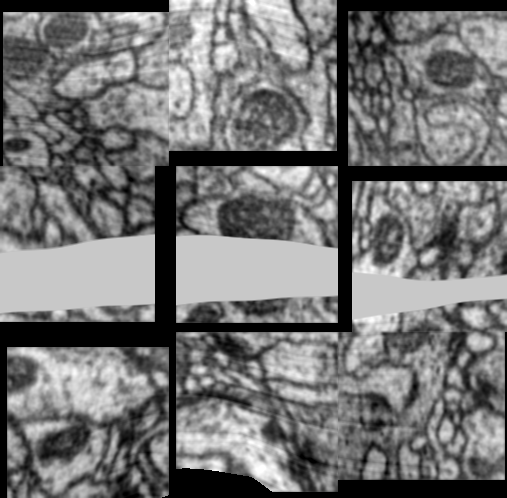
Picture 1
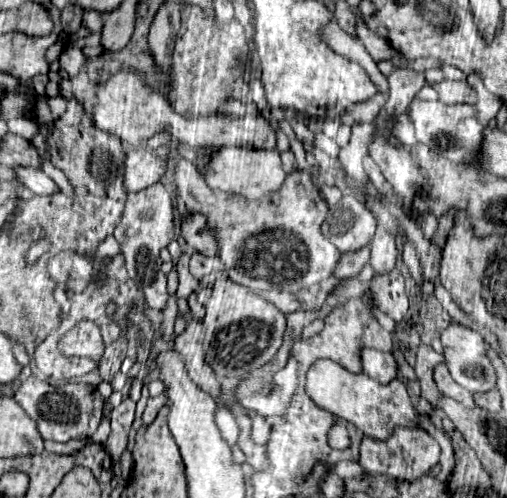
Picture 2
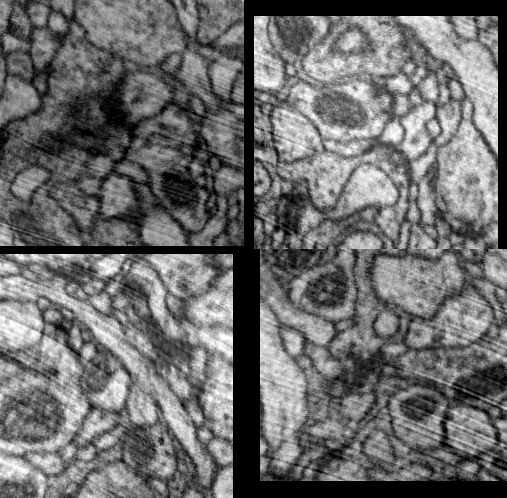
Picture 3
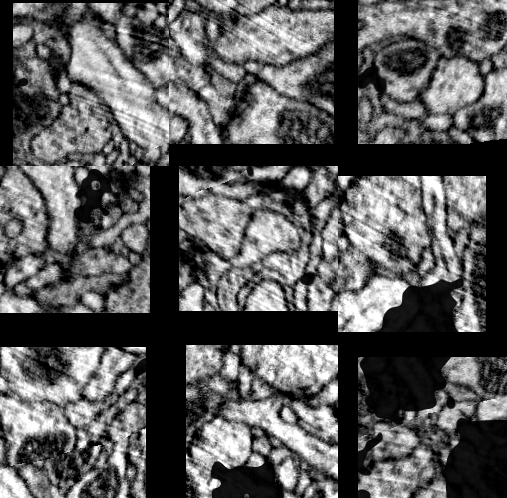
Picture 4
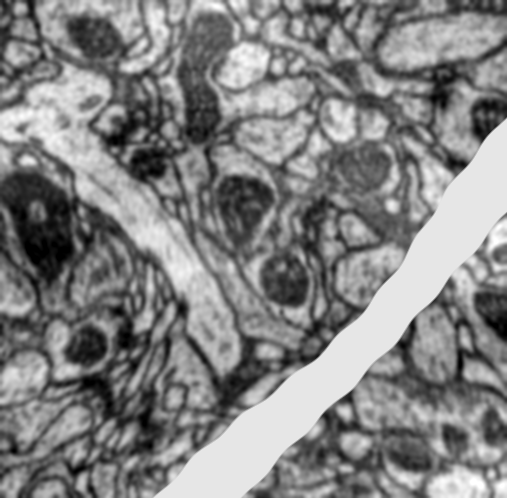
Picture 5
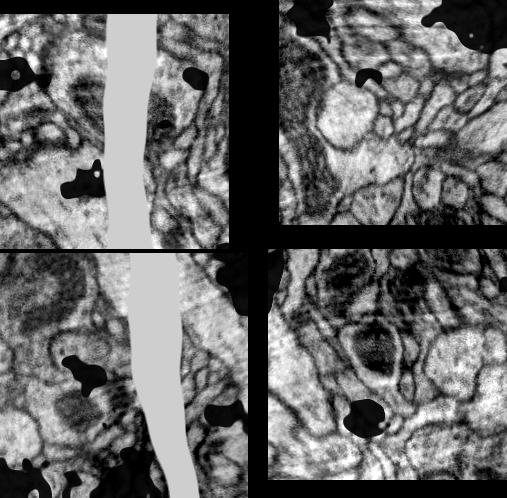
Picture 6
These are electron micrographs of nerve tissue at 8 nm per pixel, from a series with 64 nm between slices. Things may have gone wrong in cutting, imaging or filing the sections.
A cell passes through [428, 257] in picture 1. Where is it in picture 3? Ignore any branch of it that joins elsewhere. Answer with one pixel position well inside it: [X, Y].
[127, 168]

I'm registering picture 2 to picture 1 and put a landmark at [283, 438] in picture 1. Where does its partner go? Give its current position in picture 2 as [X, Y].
[265, 71]

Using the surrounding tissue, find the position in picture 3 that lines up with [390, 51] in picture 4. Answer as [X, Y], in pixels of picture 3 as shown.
[404, 395]

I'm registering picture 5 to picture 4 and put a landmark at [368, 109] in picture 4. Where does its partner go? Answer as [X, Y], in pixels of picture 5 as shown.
[375, 493]

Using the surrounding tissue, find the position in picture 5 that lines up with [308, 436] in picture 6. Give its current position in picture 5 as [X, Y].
[211, 370]

